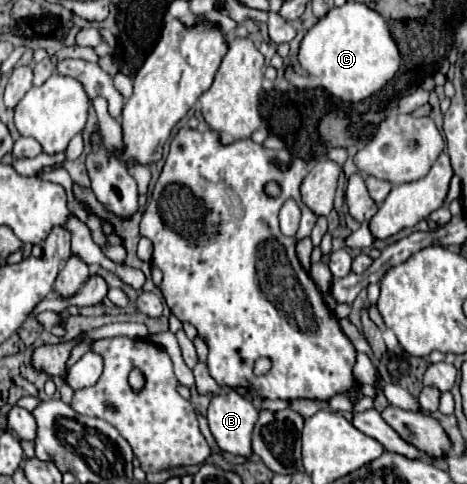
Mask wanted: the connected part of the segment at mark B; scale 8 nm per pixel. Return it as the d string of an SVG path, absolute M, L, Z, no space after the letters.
M236 392L214 396L208 406L208 426L216 444L234 456L250 458L250 438L254 424L258 422L258 410L246 398Z

